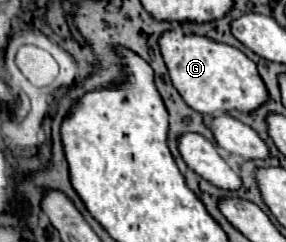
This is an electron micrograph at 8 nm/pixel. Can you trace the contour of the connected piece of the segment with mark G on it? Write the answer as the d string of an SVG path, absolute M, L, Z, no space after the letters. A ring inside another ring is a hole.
M166 31L160 39L160 47L174 87L182 99L200 115L220 115L230 111L254 113L270 99L256 63L236 47L214 43L198 35L188 37L178 31Z

